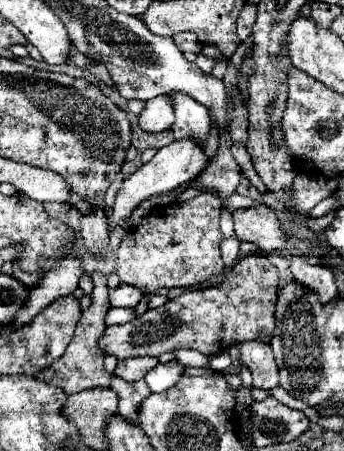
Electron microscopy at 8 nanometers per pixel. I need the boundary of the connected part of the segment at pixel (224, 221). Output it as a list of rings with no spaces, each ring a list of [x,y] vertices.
[[[223,208],[219,217],[220,230],[225,238],[235,234],[232,213]]]

